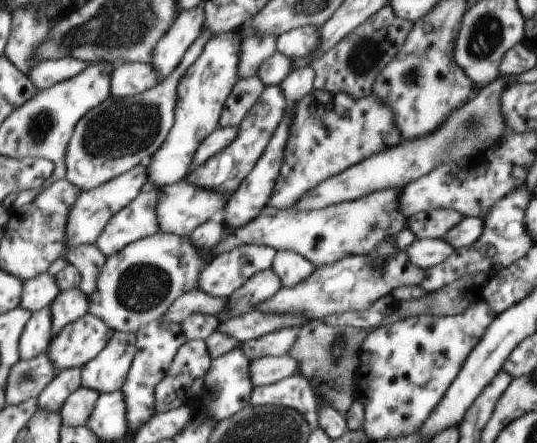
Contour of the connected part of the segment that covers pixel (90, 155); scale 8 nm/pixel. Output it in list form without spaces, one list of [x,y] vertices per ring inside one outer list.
[[[208,28],[202,30],[199,37],[193,41],[185,52],[179,65],[154,88],[145,90],[142,94],[133,97],[118,98],[113,95],[106,99],[101,105],[90,109],[77,122],[72,131],[66,149],[66,177],[73,185],[76,185],[82,192],[92,190],[107,183],[110,179],[132,170],[136,165],[146,163],[148,159],[161,147],[167,134],[174,124],[174,109],[176,106],[176,87],[182,75],[185,75],[189,66],[201,55],[206,43],[213,38],[213,33]]]

